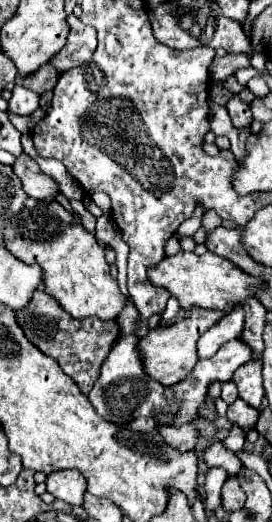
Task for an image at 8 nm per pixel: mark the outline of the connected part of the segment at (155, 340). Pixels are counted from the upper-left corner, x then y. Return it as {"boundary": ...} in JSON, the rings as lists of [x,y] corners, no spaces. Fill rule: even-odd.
{"boundary":[[[225,307],[223,311],[201,311],[201,309],[193,309],[191,315],[183,321],[177,321],[171,327],[155,327],[149,329],[149,333],[139,339],[139,349],[143,355],[143,363],[147,367],[147,373],[157,379],[161,385],[171,387],[179,381],[183,381],[195,367],[195,363],[199,361],[197,357],[197,339],[215,323],[219,323],[227,313],[231,313],[233,307]]]}

